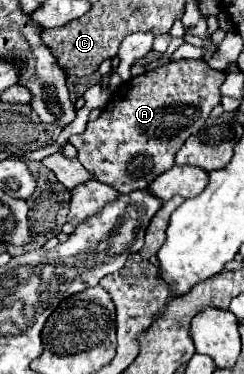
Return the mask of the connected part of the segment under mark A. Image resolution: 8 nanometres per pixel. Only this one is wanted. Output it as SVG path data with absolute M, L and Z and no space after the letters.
M179 60L169 62L153 72L141 76L141 80L129 80L125 86L119 86L111 94L111 102L103 108L97 120L87 122L83 134L71 136L69 142L77 148L77 158L99 182L113 186L121 194L147 188L159 174L169 170L175 164L177 150L185 144L191 134L203 126L211 110L221 104L221 82L225 80L223 72L217 72L207 66L205 60Z

